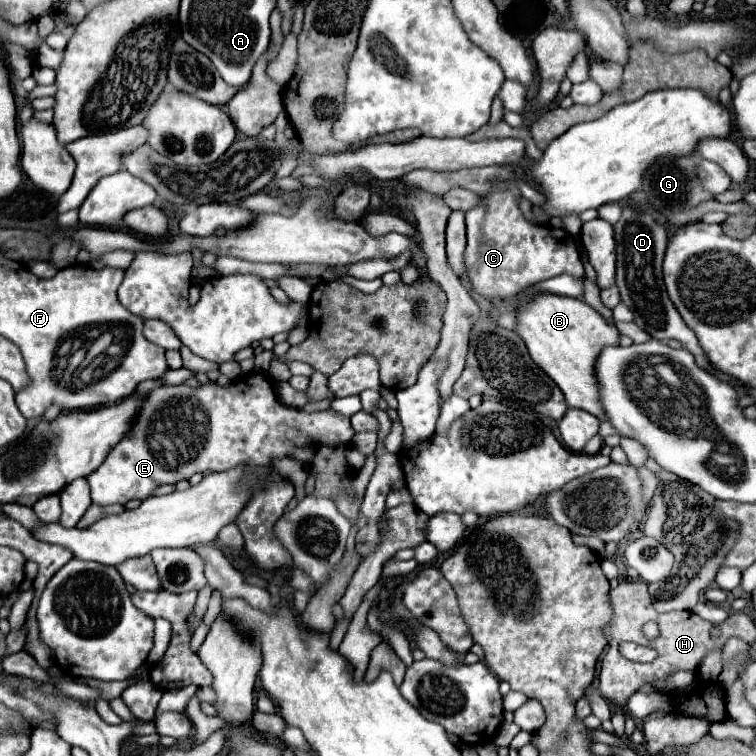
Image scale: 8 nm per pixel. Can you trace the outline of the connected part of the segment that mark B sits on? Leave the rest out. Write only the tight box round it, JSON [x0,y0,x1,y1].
[516,293,620,419]

